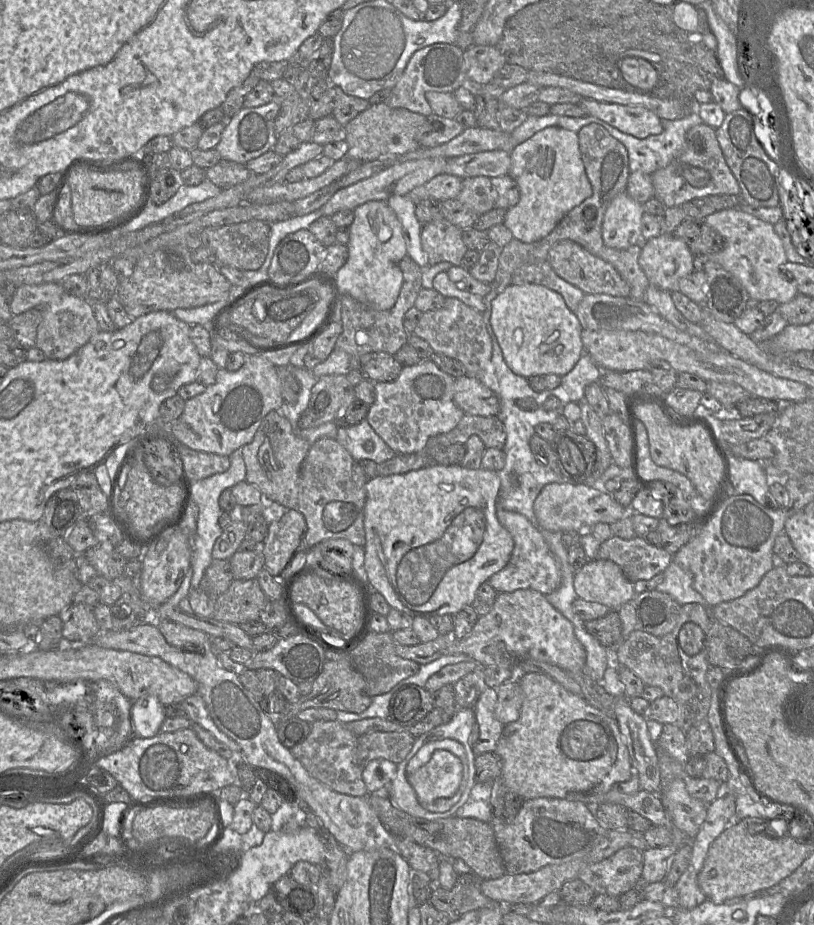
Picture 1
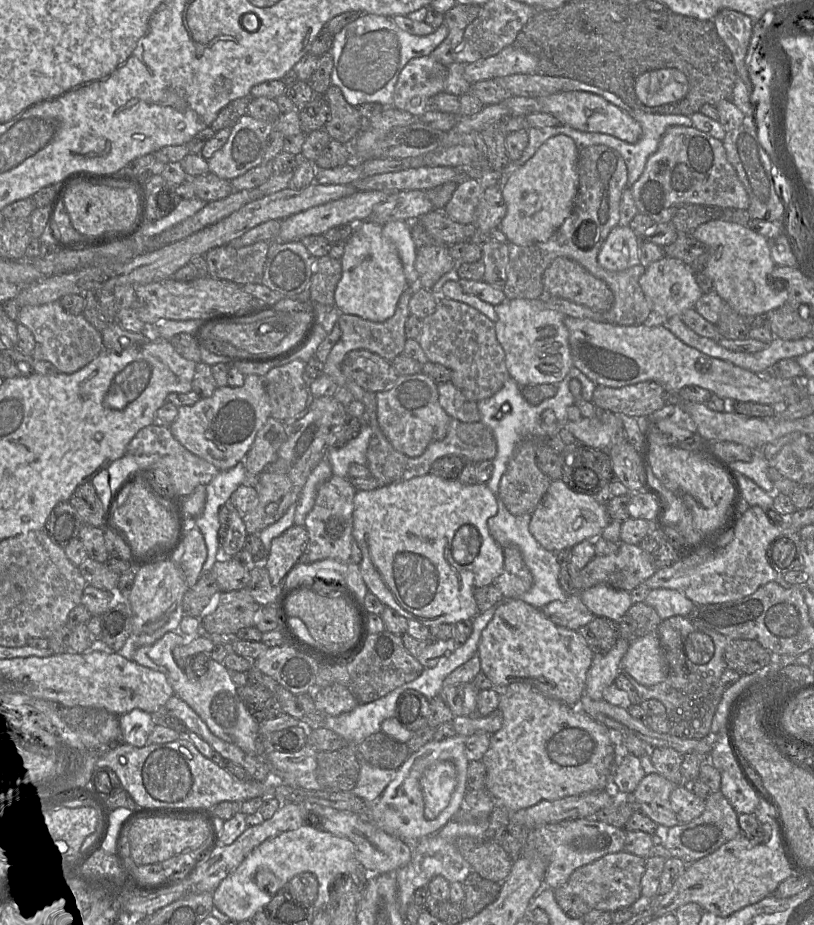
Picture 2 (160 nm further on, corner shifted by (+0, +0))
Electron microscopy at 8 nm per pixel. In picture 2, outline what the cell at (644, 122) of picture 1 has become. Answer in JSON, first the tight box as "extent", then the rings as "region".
{"extent":[537,91,642,143],"region":[[[568,91],[537,98],[540,104],[539,112],[552,114],[562,125],[584,132],[609,134],[628,143],[636,143],[642,136],[641,125],[631,115],[600,95],[584,91]]]}

